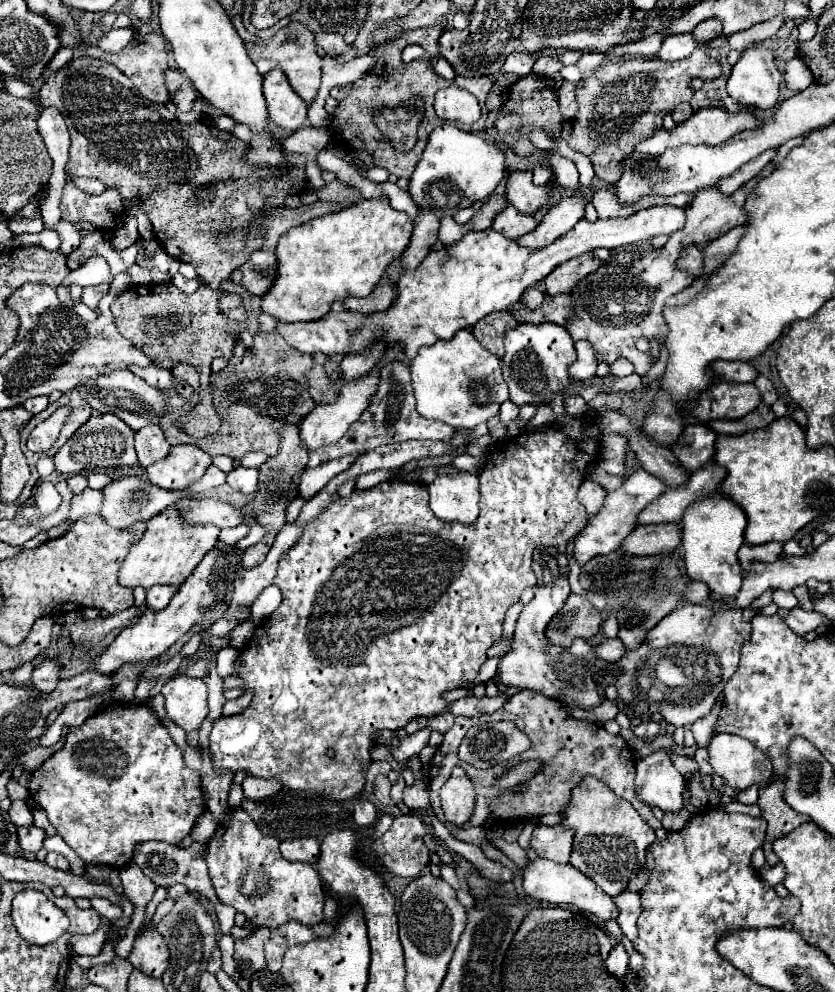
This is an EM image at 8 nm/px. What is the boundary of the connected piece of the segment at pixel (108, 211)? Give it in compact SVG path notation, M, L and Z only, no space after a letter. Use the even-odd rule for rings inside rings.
M66 174L66 186L60 198L60 210L62 210L62 220L66 222L88 220L96 224L96 228L100 230L114 230L124 214L124 200L113 188L108 188L100 196L86 194L72 182L72 174ZM90 218L98 218L98 220L90 220Z

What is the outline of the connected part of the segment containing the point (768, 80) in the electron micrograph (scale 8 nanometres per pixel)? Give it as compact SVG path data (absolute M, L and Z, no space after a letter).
M754 46L742 54L732 66L726 90L742 106L756 106L770 110L778 102L778 86L782 74L776 68L776 60L764 46Z

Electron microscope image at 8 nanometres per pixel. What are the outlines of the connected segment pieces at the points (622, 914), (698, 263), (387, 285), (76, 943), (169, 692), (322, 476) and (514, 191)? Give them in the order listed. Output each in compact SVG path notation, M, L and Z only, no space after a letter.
M624 890L618 896L614 896L614 904L618 906L618 926L622 928L624 936L630 940L636 940L636 920L642 912L640 908L640 896L632 890Z
M686 246L686 248L680 252L678 266L680 266L682 270L692 272L692 274L700 272L700 268L702 268L702 252L700 252L700 248L696 248L696 246Z
M380 280L380 284L368 298L346 298L344 308L348 312L360 312L360 314L384 312L390 308L392 298L394 298L394 284L388 280Z
M100 924L100 928L90 936L72 936L70 938L70 948L72 948L74 954L98 956L102 946L104 946L104 936L106 936L106 928Z
M176 676L170 678L162 690L166 698L168 716L186 732L198 730L208 716L208 688L200 678Z
M352 454L352 456L342 456L342 458L336 458L336 460L324 462L324 464L320 464L318 468L308 468L308 472L304 472L302 478L300 478L300 496L304 496L304 498L314 496L314 494L320 492L336 474L348 470L356 460L358 460L358 454Z
M512 172L506 184L508 202L526 216L534 216L542 206L546 206L552 190L550 186L534 186L532 172Z

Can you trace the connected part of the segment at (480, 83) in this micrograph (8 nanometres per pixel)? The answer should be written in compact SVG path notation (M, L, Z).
M486 76L486 78L476 78L476 80L470 80L470 78L456 78L456 84L462 86L462 88L468 88L468 90L478 98L482 110L488 110L486 104L484 104L484 100L486 100L486 96L488 96L492 84L494 84L492 78L488 78L488 76Z

